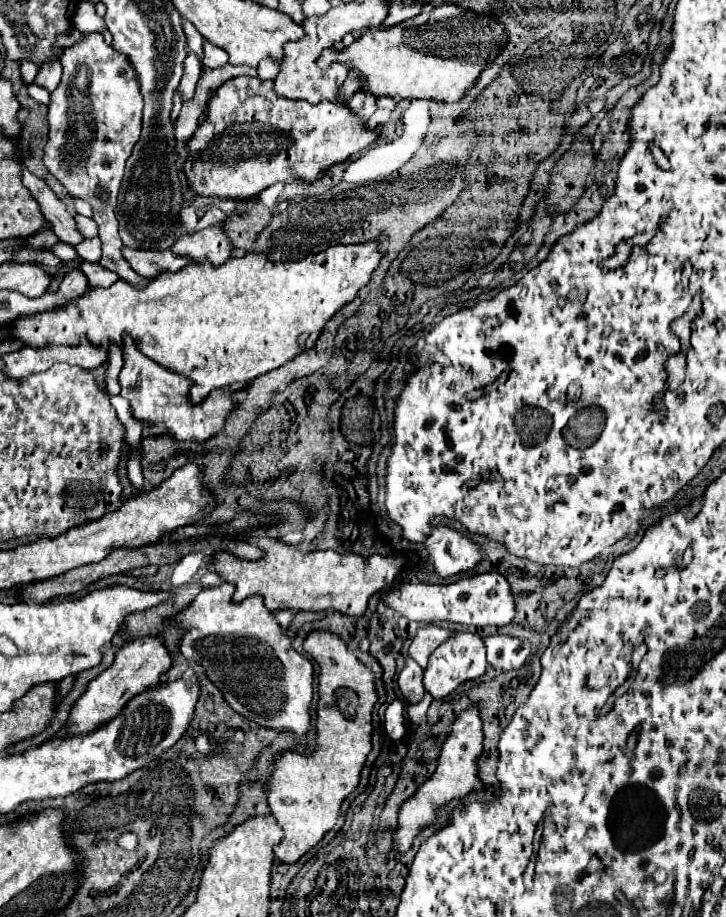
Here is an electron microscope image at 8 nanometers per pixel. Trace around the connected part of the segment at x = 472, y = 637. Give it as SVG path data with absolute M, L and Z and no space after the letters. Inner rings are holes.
M459 631L451 635L445 643L441 643L433 655L429 655L429 667L425 669L423 685L435 699L449 697L461 683L469 679L477 679L487 671L487 659L485 659L485 643L483 637L469 631Z

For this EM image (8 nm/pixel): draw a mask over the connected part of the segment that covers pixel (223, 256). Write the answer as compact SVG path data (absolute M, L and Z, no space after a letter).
M219 223L179 237L171 251L177 255L187 255L193 261L207 261L217 267L231 257L233 243L227 235L225 225Z

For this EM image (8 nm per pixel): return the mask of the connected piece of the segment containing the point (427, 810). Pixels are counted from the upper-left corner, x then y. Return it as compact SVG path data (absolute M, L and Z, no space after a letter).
M473 705L467 711L463 711L457 717L457 721L453 723L451 735L443 743L439 765L437 765L433 777L429 781L425 781L407 803L403 803L403 807L399 811L399 829L393 835L393 841L395 841L393 849L397 853L409 851L413 839L423 831L425 825L429 825L435 819L435 813L445 803L461 799L461 797L469 795L471 791L481 789L481 781L477 777L477 757L481 755L481 749L483 749L483 725L481 725L481 717L479 717L479 707Z

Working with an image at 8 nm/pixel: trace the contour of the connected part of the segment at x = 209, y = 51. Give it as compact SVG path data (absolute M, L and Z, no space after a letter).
M204 39L202 46L204 53L202 63L205 67L217 69L217 67L223 67L227 63L227 53L223 49L213 45L206 39Z

